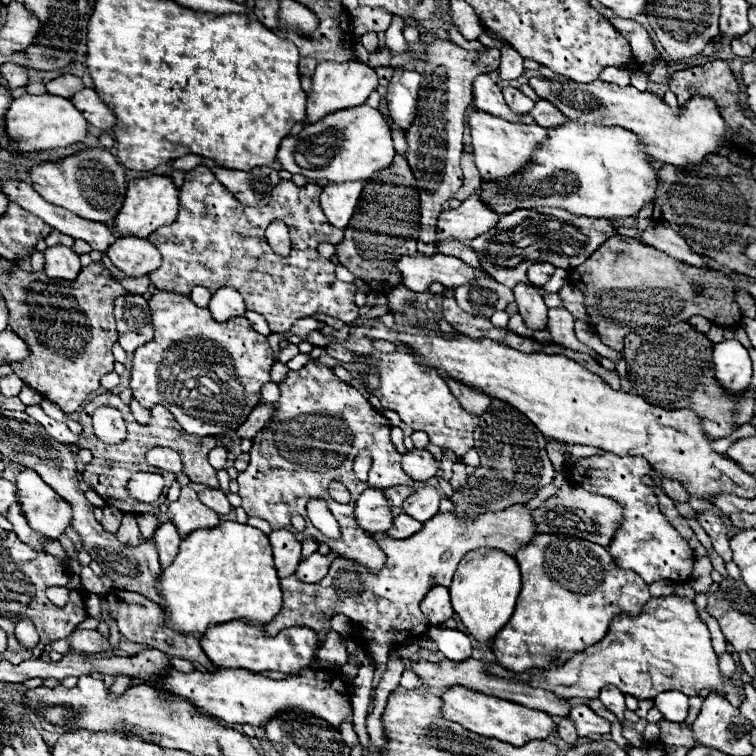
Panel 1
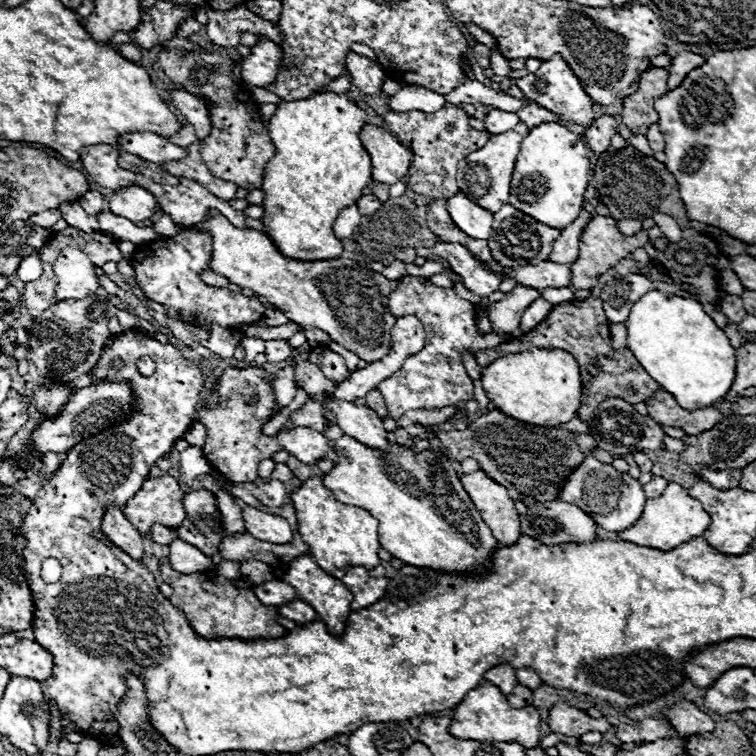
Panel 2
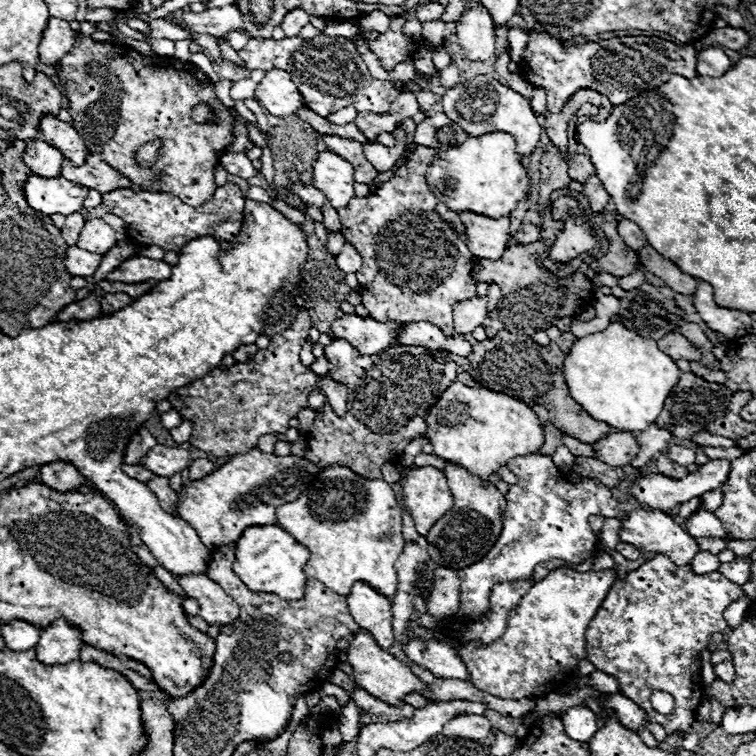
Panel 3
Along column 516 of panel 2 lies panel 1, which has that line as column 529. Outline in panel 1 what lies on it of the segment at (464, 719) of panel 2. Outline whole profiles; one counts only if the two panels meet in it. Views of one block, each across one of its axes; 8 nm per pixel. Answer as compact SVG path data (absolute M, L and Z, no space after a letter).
M462 686L448 688L448 692L444 692L440 698L442 698L442 716L446 720L458 722L474 734L480 734L486 738L496 738L496 740L508 742L512 746L524 746L532 740L544 740L548 736L548 732L554 728L552 716L548 716L546 712L524 708L516 702L488 696L488 694L474 692L474 690L466 690Z

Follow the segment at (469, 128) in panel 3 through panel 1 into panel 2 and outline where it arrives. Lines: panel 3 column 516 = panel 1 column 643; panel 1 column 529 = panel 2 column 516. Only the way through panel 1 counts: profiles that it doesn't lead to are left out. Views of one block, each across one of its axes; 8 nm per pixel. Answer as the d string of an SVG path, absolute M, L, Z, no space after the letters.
M560 54L552 56L550 60L544 60L542 66L536 72L532 72L524 78L518 78L516 84L522 88L524 96L530 102L536 102L542 108L548 108L548 110L560 114L566 122L590 126L592 120L594 120L594 102L592 102L592 98L586 94L582 82L578 80L578 76L572 72L572 68L566 64L566 60Z

